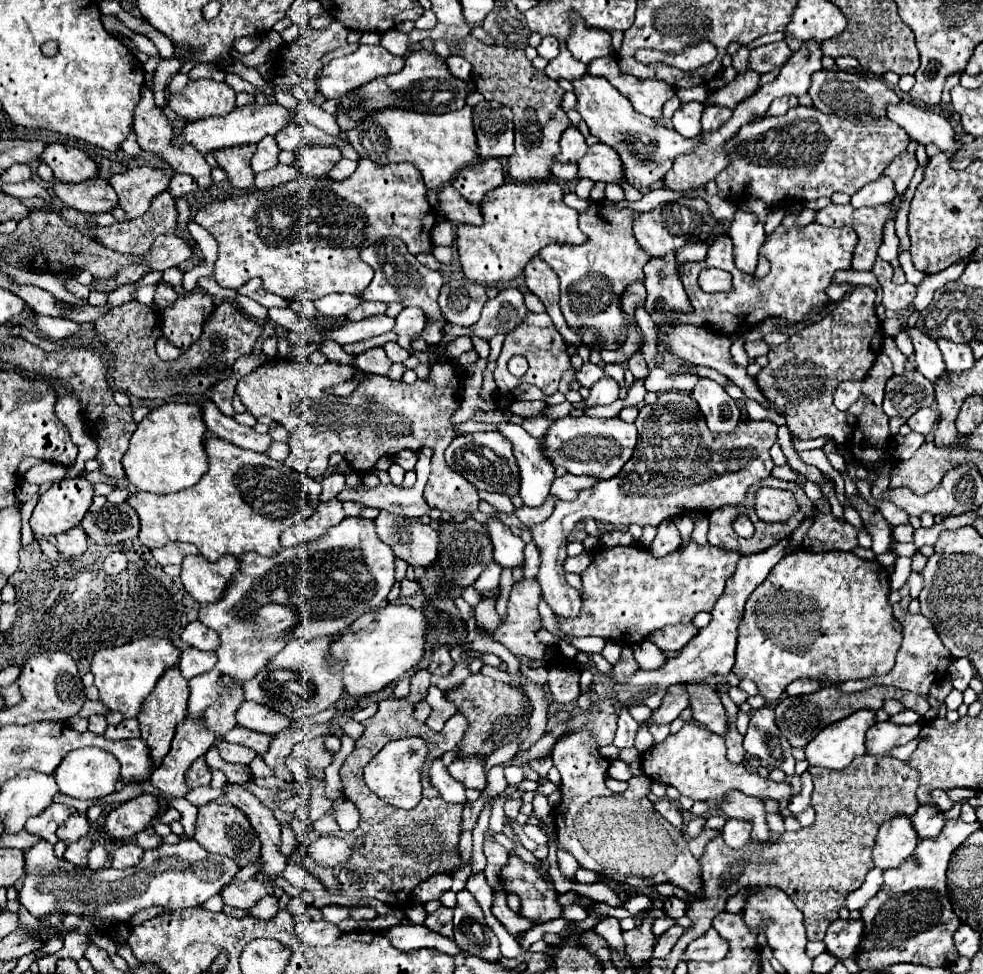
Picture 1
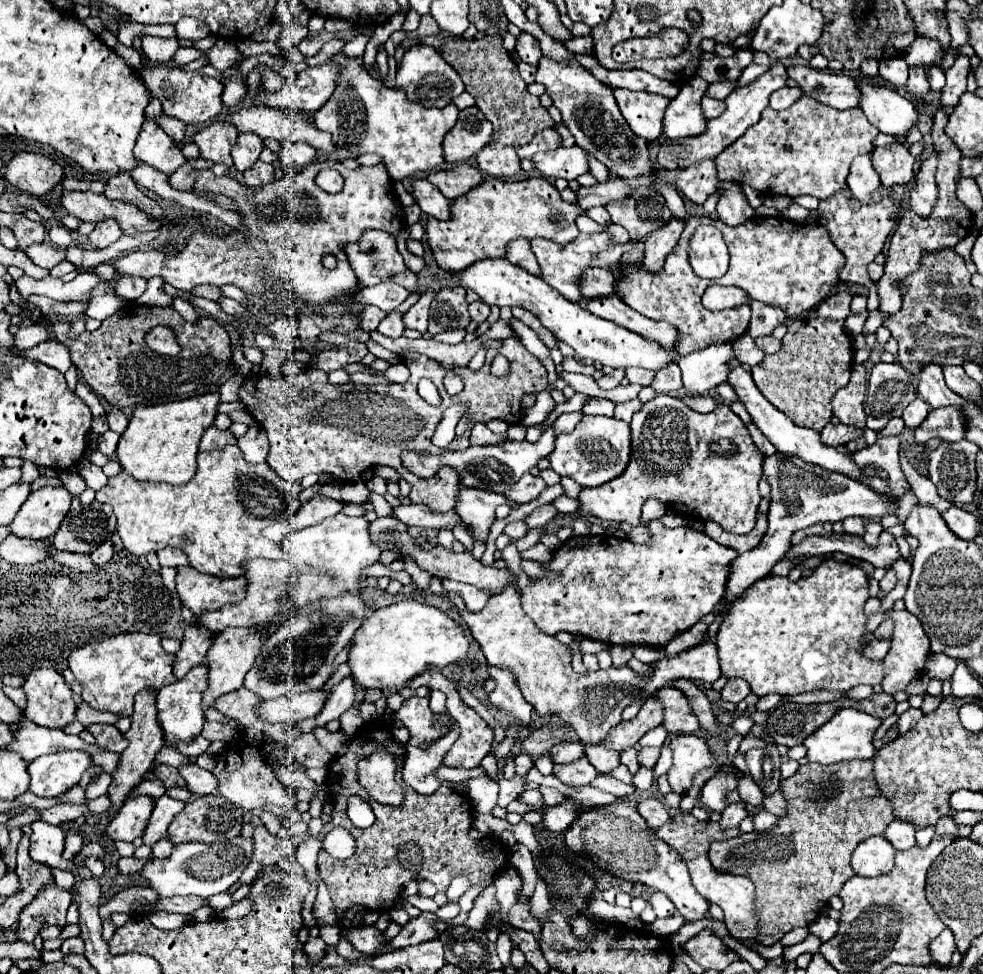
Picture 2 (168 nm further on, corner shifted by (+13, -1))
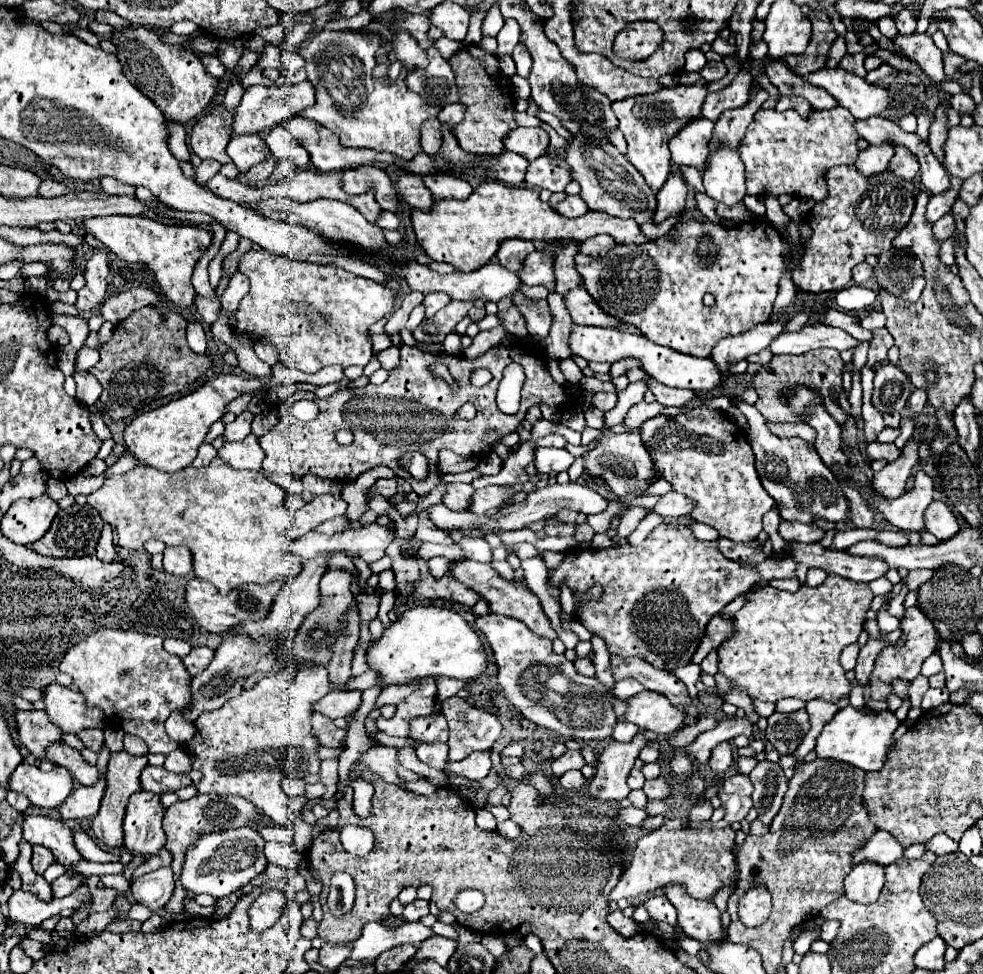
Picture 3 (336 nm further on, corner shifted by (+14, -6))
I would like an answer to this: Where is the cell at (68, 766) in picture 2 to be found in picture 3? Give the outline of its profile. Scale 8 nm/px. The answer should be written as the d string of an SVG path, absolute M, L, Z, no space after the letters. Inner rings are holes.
M20 763L10 777L10 789L26 795L36 807L54 809L74 791L74 779L70 771L58 765L52 771L42 771L36 765Z

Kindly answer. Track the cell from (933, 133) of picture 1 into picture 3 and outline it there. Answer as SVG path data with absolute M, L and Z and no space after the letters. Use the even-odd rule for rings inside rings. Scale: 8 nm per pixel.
M820 69L806 77L810 83L824 87L846 107L856 119L864 121L872 115L886 115L890 111L890 95L886 87L870 85L854 73L842 69Z

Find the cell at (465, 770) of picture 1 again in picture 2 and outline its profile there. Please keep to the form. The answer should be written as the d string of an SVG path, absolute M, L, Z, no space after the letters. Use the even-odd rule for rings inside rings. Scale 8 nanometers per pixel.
M425 670L421 676L413 678L413 680L409 682L409 686L411 686L411 688L431 686L431 688L437 688L437 690L445 692L445 696L447 696L447 712L449 712L449 716L455 718L455 722L457 722L457 726L459 726L459 738L457 738L457 742L451 746L451 750L445 754L443 764L445 764L445 766L453 766L453 768L477 768L477 766L481 764L481 760L491 752L491 744L493 744L493 730L487 726L487 722L485 722L473 708L469 708L469 706L461 700L461 696L459 696L459 692L457 692L457 686L455 686L453 682L449 682L449 680L447 680L441 672L437 672L437 670Z

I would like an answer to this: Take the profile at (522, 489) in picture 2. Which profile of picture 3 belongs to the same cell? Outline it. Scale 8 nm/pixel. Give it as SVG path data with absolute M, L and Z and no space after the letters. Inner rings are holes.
M490 485L484 489L478 489L474 493L474 499L470 501L470 509L472 513L486 513L488 509L496 509L500 505L504 505L506 501L512 501L516 495L514 487L500 487L500 485Z

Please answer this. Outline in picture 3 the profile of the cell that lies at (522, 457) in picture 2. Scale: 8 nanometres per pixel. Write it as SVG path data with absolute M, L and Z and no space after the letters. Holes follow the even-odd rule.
M538 447L534 455L534 463L538 473L560 473L574 463L574 457L566 449Z

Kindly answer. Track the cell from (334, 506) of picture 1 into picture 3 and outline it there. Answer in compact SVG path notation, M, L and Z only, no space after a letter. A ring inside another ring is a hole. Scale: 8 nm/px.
M316 495L310 503L306 503L300 511L296 511L292 535L286 535L288 539L298 539L310 529L318 527L320 523L340 517L346 513L346 503L334 495Z

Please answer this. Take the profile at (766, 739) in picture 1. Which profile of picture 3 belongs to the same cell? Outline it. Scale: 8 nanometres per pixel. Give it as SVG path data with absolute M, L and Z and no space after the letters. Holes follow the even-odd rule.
M760 761L750 773L750 781L754 785L754 793L752 793L754 809L760 813L758 819L762 823L770 825L774 815L778 813L778 809L782 805L782 797L788 789L786 787L788 781L782 773L782 767L778 763Z

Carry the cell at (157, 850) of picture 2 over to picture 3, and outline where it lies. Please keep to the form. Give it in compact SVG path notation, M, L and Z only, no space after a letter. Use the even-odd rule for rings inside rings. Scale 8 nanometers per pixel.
M160 867L154 873L146 873L146 875L130 881L132 897L138 903L150 907L152 911L168 903L168 899L174 893L174 887L176 885L174 885L172 867Z

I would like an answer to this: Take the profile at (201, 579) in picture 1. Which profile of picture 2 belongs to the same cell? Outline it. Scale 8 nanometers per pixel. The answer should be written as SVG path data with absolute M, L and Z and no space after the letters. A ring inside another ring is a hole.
M191 566L177 568L175 584L179 600L193 612L195 618L201 618L211 610L221 610L223 604L237 604L247 592L245 576L219 580L209 574L201 574Z

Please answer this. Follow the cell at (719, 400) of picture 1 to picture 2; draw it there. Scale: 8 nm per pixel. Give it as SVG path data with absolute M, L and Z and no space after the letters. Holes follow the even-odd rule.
M731 342L711 344L695 354L679 358L679 368L683 372L683 388L689 394L705 394L727 382L731 372L729 362L735 358Z

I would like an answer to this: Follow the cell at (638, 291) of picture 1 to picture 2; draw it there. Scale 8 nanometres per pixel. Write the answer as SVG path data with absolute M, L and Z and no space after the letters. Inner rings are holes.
M591 268L583 272L583 282L579 282L579 288L583 290L583 298L597 298L597 296L609 296L615 292L613 288L613 274L609 270Z

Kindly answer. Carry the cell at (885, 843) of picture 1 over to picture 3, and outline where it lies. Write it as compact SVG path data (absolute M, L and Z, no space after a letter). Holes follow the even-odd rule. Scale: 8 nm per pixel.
M862 861L852 867L852 871L844 879L846 897L858 903L872 903L878 899L884 887L884 867L872 861Z

